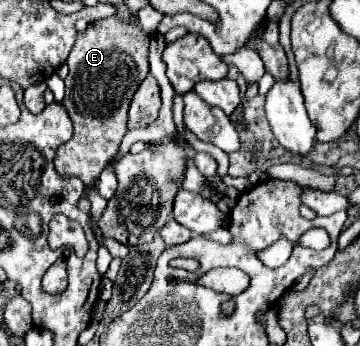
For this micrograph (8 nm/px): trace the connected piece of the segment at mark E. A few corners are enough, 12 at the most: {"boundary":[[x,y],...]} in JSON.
{"boundary":[[114,16],[78,34],[60,176],[94,186],[118,154],[150,36]]}

